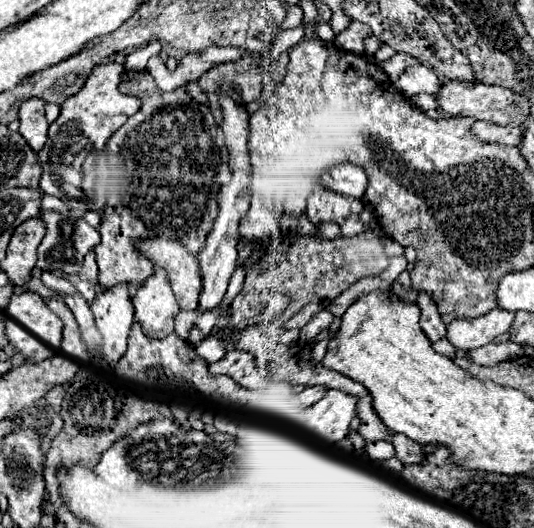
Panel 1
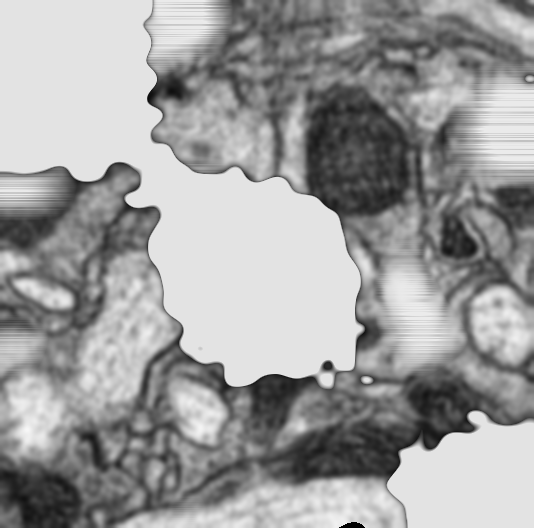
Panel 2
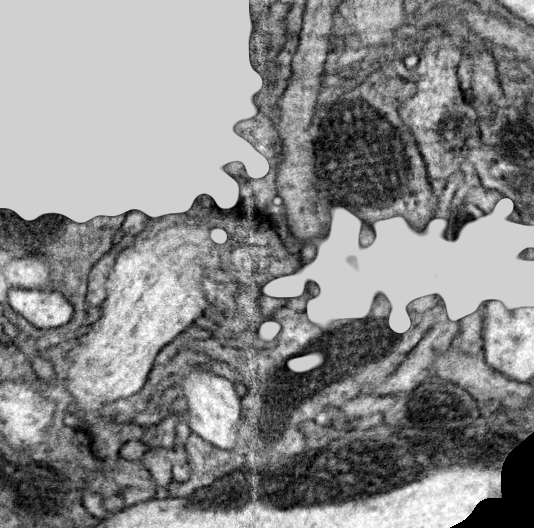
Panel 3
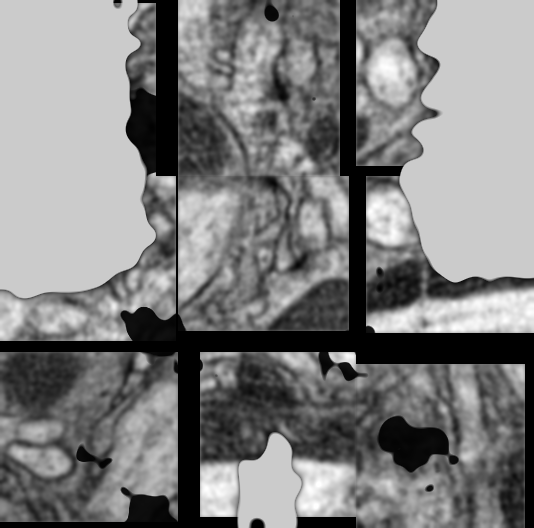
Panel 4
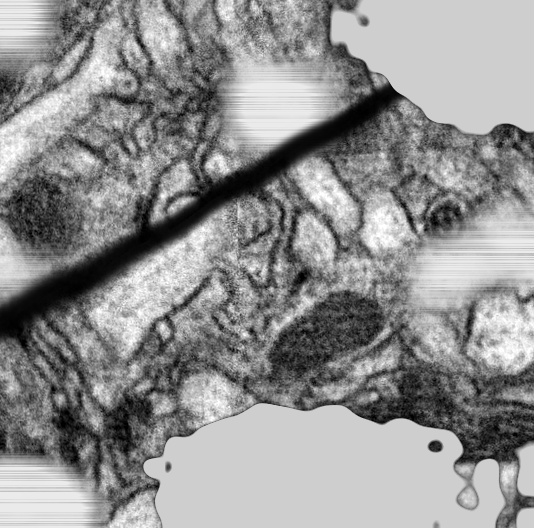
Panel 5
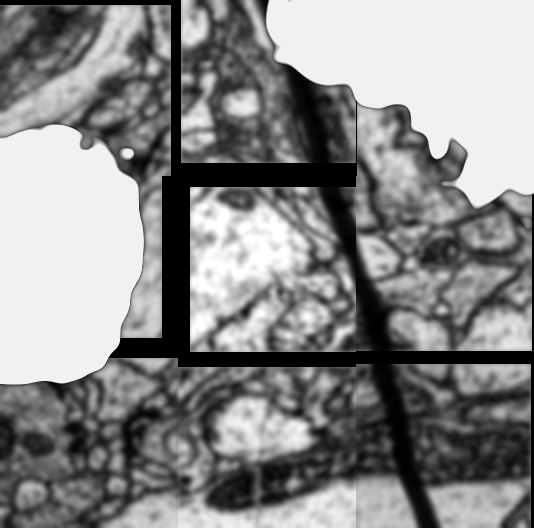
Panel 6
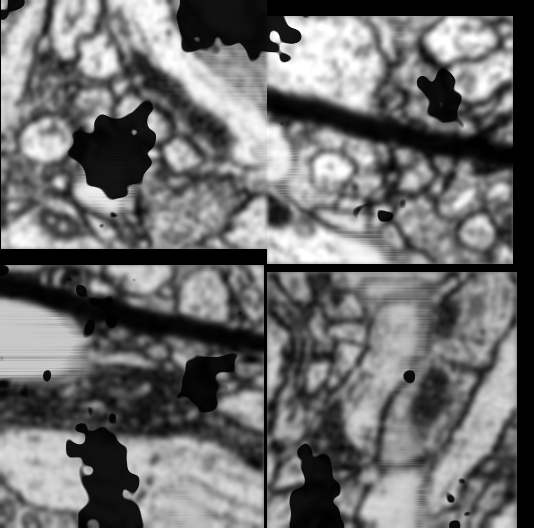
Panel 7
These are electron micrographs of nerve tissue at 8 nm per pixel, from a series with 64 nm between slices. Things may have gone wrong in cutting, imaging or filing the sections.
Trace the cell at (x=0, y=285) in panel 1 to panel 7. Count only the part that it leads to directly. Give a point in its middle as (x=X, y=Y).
(x=281, y=512)

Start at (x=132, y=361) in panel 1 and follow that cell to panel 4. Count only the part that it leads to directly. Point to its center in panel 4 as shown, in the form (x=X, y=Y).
(x=314, y=319)

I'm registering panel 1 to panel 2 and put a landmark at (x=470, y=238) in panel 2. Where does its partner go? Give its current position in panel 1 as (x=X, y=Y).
(x=49, y=247)

